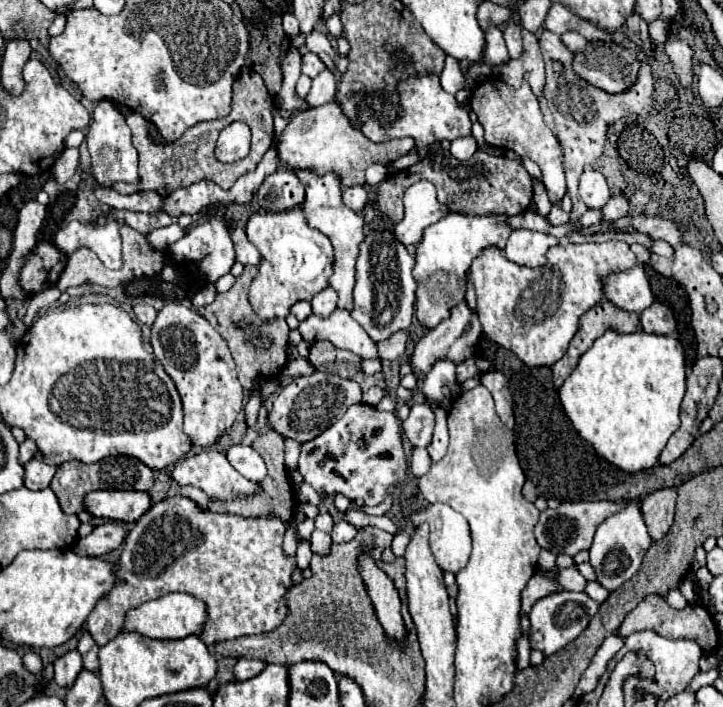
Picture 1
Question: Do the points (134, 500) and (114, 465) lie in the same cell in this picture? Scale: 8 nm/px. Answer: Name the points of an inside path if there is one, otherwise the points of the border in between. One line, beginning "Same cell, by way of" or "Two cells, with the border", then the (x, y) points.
Two cells, with the border (84, 511), (84, 497), (86, 497), (86, 495), (88, 495), (88, 493), (91, 493), (92, 491), (115, 489), (120, 491), (136, 490), (149, 492)

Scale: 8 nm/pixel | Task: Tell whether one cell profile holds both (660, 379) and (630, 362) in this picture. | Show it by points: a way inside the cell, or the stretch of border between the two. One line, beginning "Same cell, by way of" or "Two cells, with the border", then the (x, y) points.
Same cell, by way of (646, 366)

